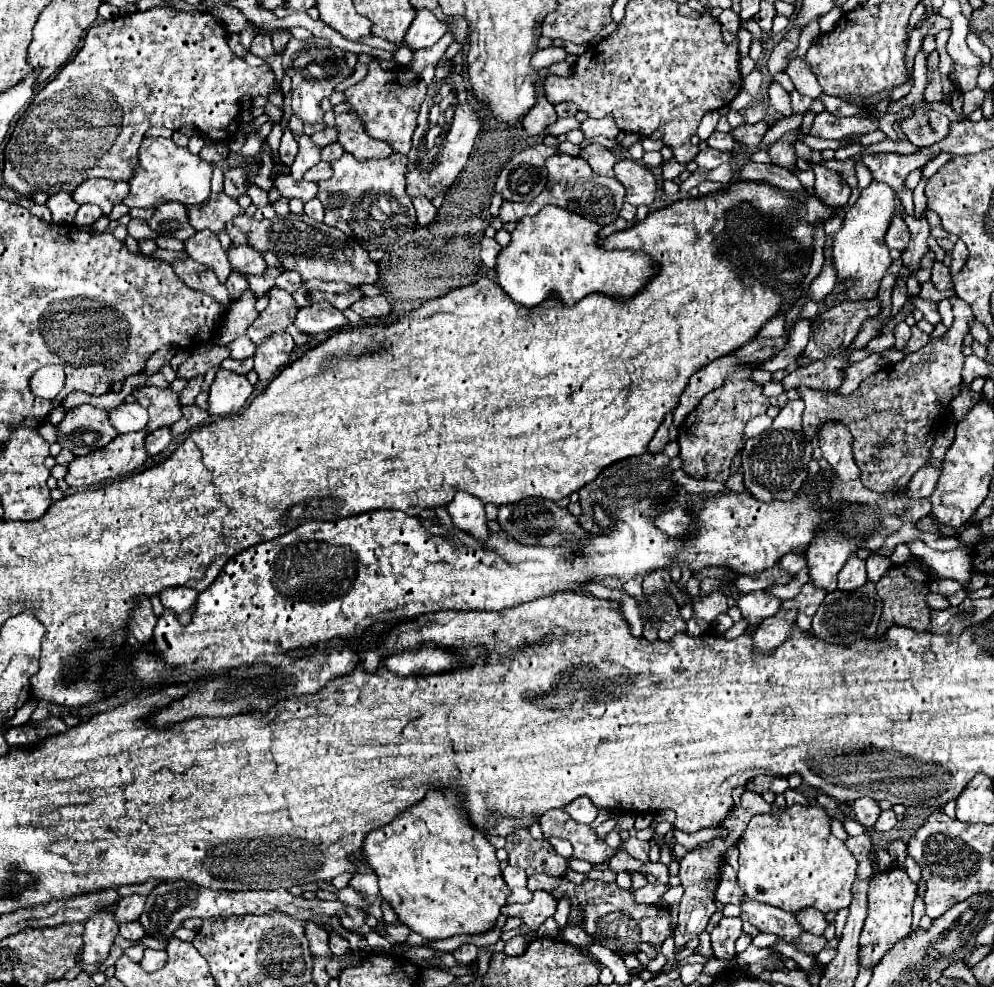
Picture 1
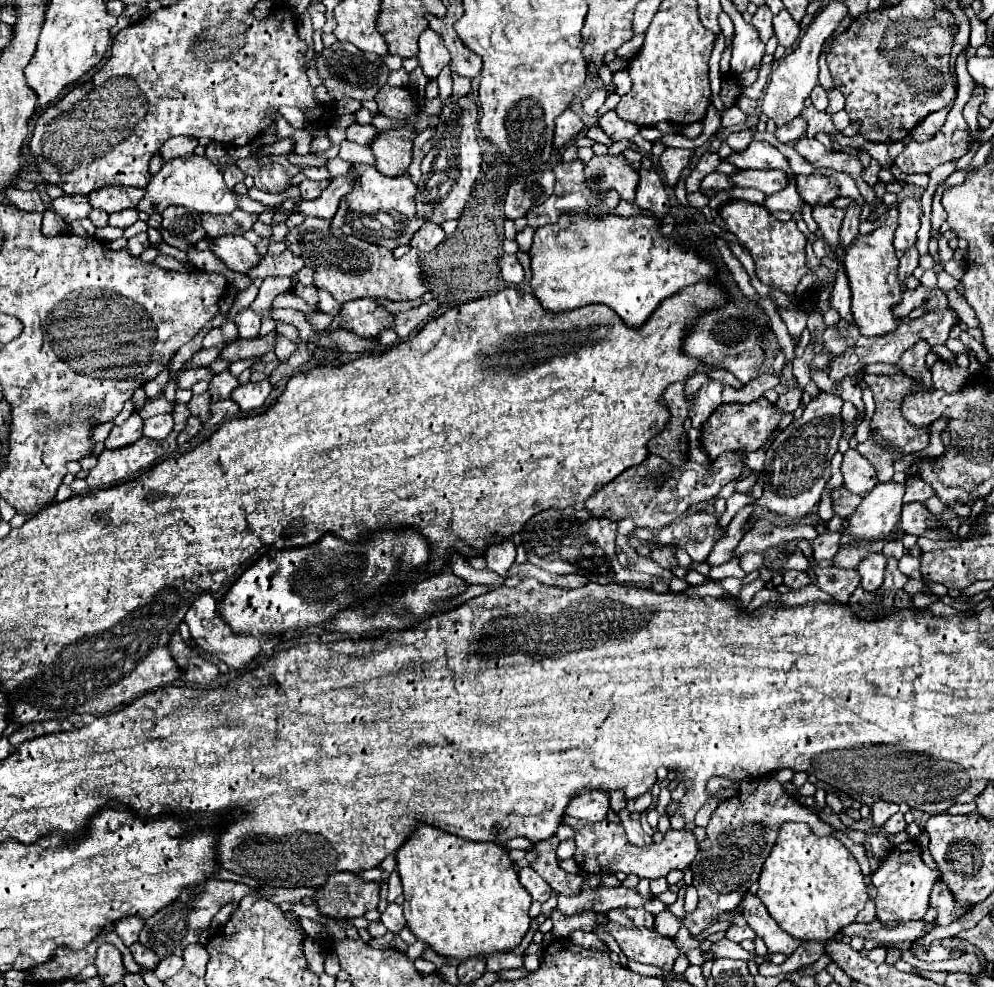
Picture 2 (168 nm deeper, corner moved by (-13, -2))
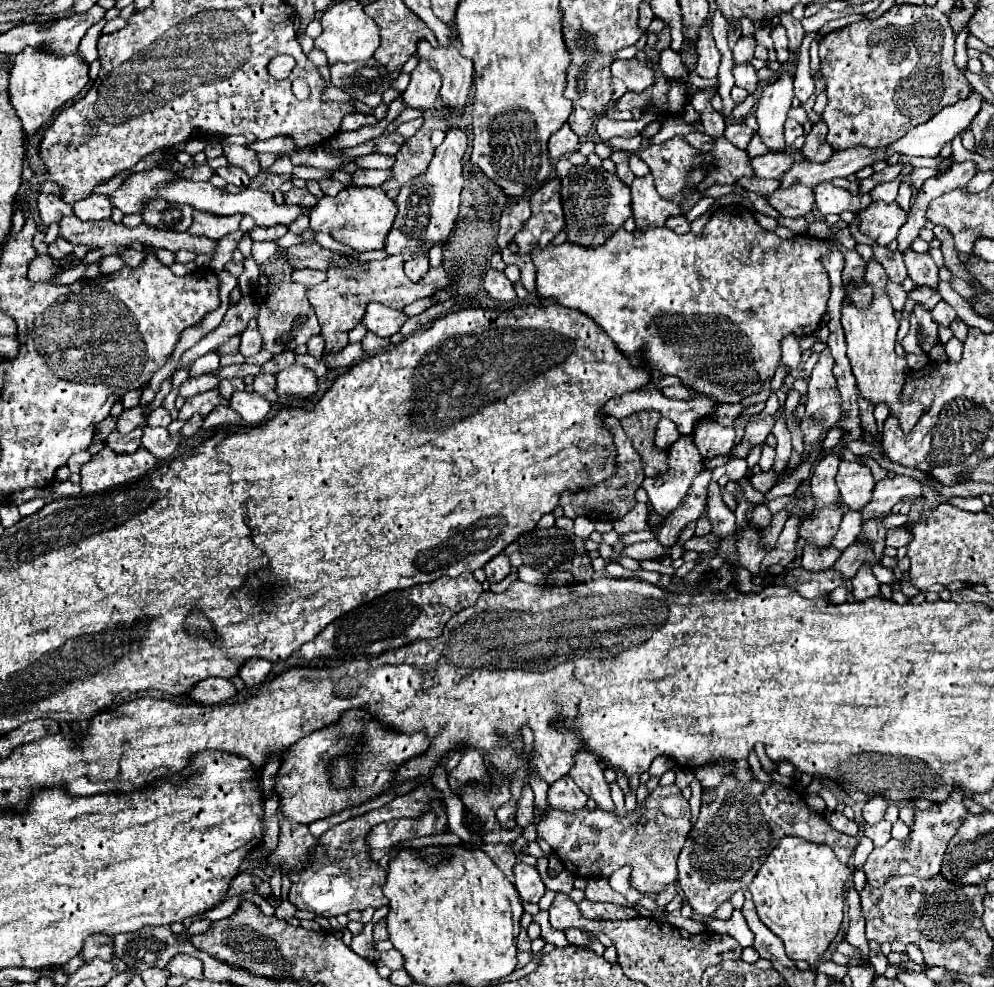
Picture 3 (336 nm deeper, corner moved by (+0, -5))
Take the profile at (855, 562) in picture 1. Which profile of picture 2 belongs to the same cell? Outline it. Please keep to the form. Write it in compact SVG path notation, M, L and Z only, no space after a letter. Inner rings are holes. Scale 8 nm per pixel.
M871 553L855 567L861 575L861 587L865 591L875 591L883 583L883 575L887 571L887 559L881 553Z

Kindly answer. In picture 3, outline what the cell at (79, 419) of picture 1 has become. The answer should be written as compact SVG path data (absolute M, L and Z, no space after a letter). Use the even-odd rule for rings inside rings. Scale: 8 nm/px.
M142 426L134 428L132 432L128 434L120 434L120 432L112 432L108 436L108 446L114 448L116 452L122 452L122 454L134 454L138 448L140 448L140 442L142 440Z

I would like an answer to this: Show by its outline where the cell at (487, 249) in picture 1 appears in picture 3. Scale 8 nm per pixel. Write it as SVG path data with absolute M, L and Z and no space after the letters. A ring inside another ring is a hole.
M488 270L484 276L484 290L488 292L488 296L504 306L514 304L516 302L516 290L512 286L512 282L506 278L504 272L498 270Z

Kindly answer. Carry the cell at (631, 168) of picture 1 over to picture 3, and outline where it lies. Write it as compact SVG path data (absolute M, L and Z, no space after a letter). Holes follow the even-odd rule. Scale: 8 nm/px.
M642 176L632 182L632 210L638 228L644 226L664 226L670 216L678 216L682 212L680 206L668 202L656 192L652 176Z

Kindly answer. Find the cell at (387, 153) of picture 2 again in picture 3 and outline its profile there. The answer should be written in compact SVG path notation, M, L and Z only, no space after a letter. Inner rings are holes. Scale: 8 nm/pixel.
M430 116L424 122L424 128L416 132L408 142L404 142L404 150L396 154L396 166L392 166L392 178L382 184L382 190L388 192L392 188L402 188L412 178L424 174L428 162L434 156L434 146L430 144L430 132L434 128L446 128L448 120L444 116Z

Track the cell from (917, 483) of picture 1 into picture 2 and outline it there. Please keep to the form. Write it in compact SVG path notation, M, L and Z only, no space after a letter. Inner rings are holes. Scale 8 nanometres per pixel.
M913 501L913 503L905 503L903 505L903 513L901 513L901 521L903 521L903 531L915 537L925 537L925 527L927 521L933 513L925 507L925 503L921 501Z

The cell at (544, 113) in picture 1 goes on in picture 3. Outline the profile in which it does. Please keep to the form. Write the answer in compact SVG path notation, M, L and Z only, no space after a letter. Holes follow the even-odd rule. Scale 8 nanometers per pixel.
M564 124L556 134L552 134L548 142L548 150L550 150L550 158L558 160L560 156L578 150L578 136L570 130L568 124Z

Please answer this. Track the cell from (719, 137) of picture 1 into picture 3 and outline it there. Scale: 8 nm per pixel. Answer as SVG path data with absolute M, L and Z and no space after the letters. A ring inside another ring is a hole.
M728 124L724 136L726 136L726 140L730 140L736 148L746 148L748 142L752 140L752 136L754 136L754 130L748 128L746 124Z

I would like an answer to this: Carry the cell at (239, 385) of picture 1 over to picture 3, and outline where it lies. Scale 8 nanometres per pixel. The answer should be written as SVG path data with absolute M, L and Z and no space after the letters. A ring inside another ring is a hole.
M236 392L230 400L230 408L234 408L244 422L248 422L250 426L258 426L266 414L270 412L270 404L264 396L256 394L256 392Z

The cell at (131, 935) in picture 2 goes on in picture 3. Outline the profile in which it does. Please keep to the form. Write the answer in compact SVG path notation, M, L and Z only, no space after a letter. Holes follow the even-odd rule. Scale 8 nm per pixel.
M106 934L88 936L84 946L82 946L80 956L82 956L84 962L90 962L92 958L102 958L102 960L114 958L114 954L112 954L112 938L108 938Z

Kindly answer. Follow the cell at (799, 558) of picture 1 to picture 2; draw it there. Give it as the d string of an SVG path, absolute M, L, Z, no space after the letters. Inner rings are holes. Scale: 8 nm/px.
M823 533L819 535L811 547L813 547L813 559L819 563L819 561L829 561L833 559L833 555L837 553L837 541L839 541L839 535L837 533Z

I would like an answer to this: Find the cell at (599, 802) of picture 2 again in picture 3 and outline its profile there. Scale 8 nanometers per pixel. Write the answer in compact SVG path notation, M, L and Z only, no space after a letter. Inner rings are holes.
M570 776L556 780L548 790L548 804L560 810L580 810L586 806L588 796L576 786Z

